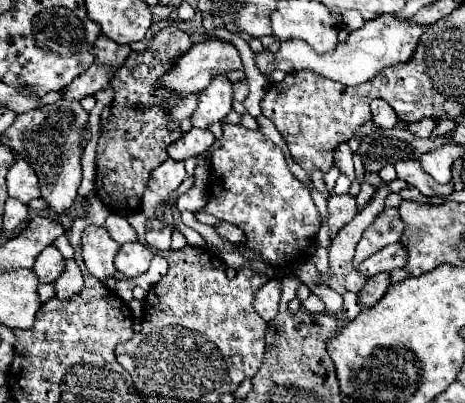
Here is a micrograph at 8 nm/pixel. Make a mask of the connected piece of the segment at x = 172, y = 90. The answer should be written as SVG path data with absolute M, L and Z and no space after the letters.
M204 41L204 43L196 43L192 45L190 51L186 51L182 55L182 59L178 59L174 63L174 67L164 75L160 77L160 81L154 85L154 101L152 105L166 105L170 97L186 97L186 95L192 95L192 93L200 93L208 83L210 83L210 77L214 75L224 75L228 71L240 70L242 71L243 64L236 51L234 45L226 43L226 41Z

